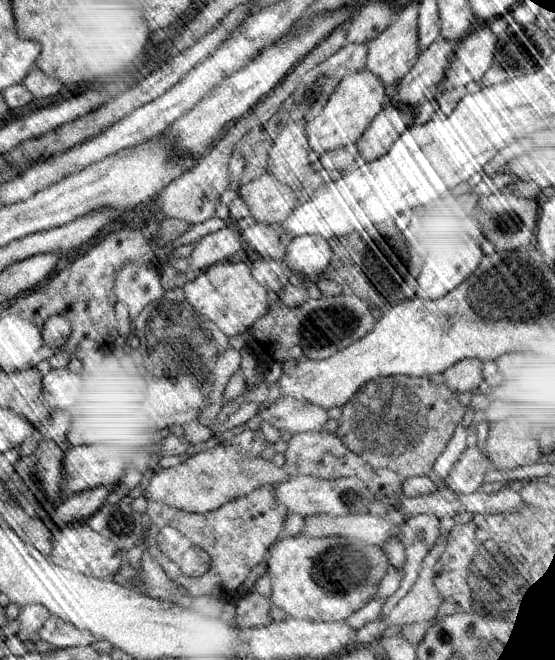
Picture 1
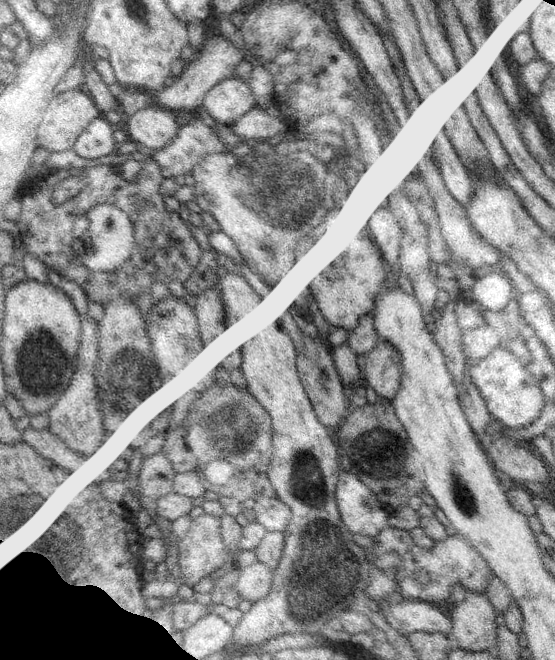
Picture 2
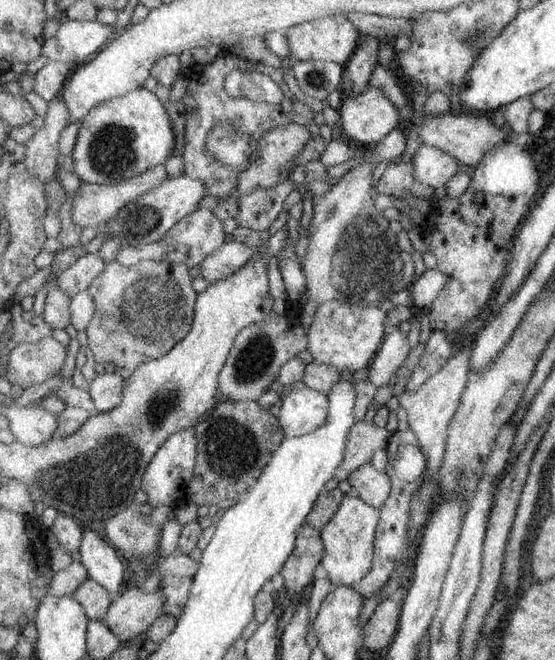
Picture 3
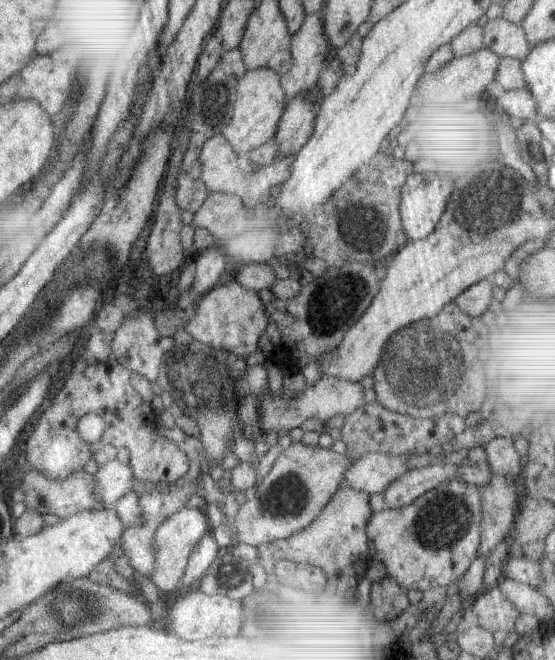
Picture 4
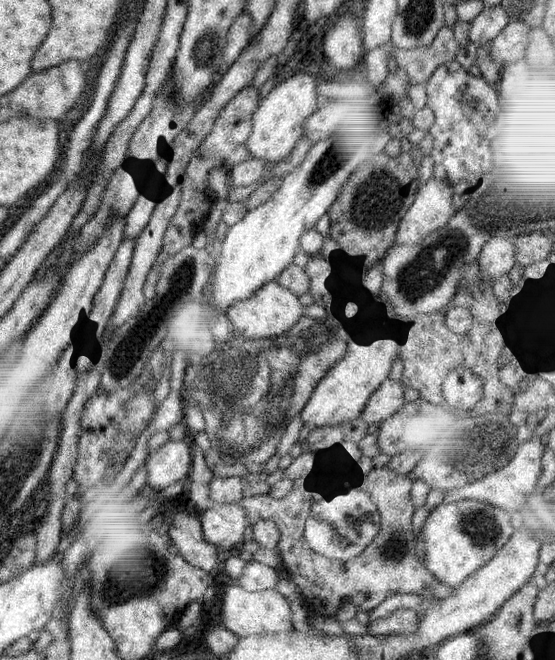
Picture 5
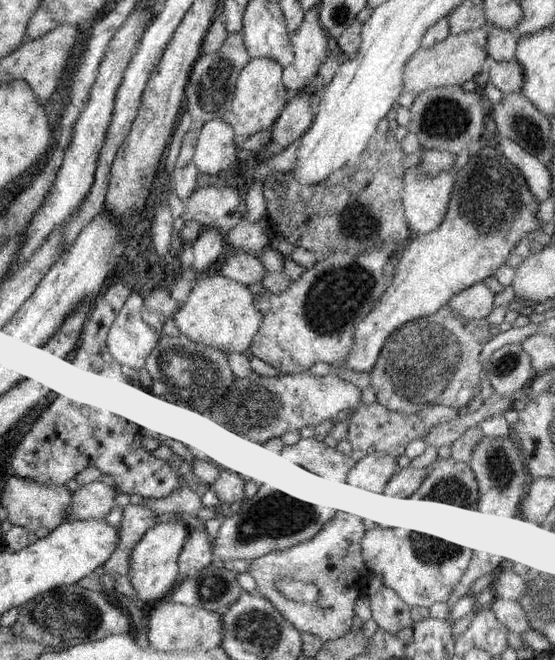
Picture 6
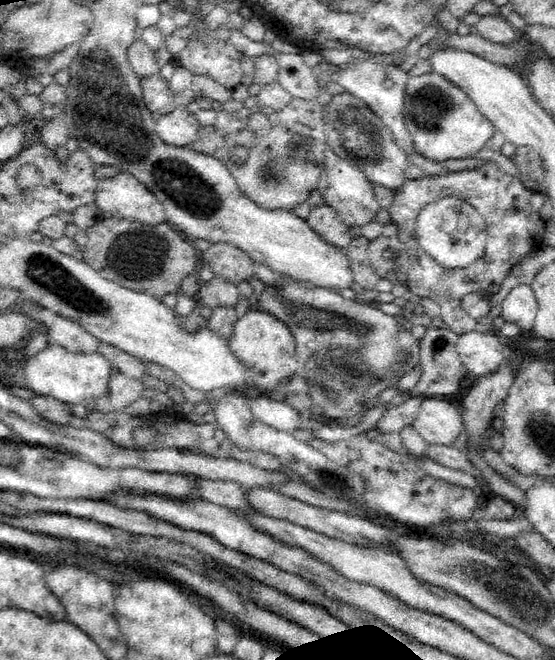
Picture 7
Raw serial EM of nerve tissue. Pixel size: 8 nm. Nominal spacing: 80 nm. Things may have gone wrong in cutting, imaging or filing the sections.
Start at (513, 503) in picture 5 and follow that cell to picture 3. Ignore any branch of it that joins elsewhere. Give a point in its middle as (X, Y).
(94, 204)

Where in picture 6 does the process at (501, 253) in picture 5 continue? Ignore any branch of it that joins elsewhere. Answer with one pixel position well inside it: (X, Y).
(475, 303)

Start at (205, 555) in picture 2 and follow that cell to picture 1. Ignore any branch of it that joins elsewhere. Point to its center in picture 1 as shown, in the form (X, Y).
(510, 445)

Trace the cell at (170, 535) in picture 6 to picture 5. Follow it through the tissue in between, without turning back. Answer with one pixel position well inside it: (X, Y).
(223, 526)

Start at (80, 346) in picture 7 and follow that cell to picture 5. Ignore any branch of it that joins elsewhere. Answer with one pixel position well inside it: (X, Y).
(329, 116)

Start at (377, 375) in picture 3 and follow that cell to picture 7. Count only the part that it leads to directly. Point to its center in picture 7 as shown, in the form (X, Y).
(272, 410)

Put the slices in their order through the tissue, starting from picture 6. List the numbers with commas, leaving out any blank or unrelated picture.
6, 4, 1, 3, 2, 7, 5

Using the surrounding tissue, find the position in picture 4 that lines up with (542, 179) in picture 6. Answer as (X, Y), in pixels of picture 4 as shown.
(536, 188)

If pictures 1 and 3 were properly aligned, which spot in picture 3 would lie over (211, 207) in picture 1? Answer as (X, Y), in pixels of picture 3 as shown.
(412, 398)

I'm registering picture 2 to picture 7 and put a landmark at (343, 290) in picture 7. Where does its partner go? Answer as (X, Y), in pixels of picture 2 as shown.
(231, 263)

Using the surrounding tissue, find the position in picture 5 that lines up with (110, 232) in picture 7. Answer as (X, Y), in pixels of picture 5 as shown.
(400, 179)

